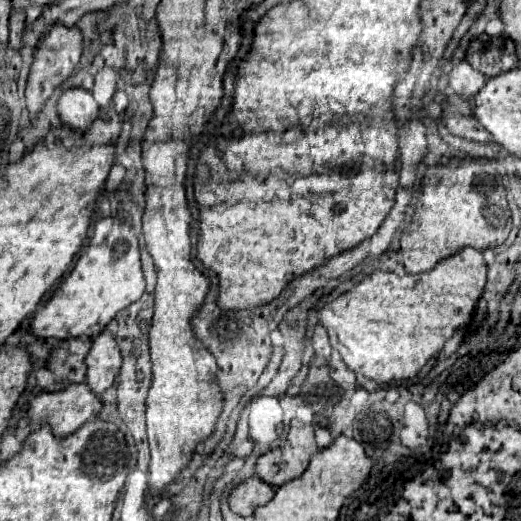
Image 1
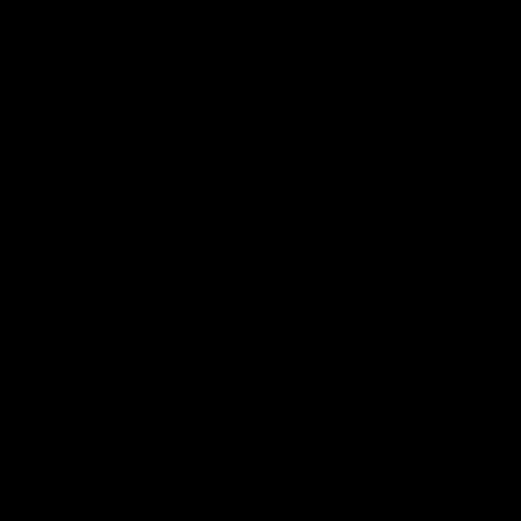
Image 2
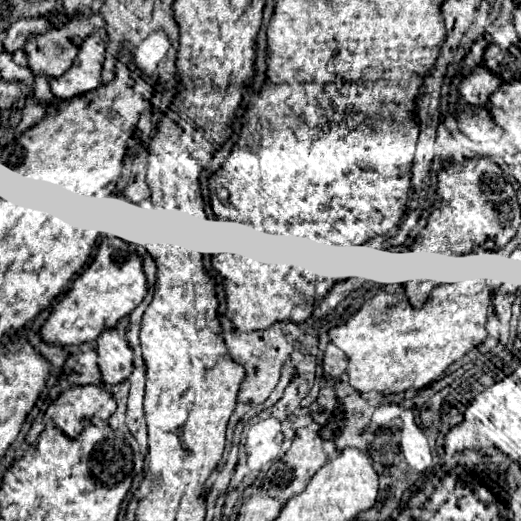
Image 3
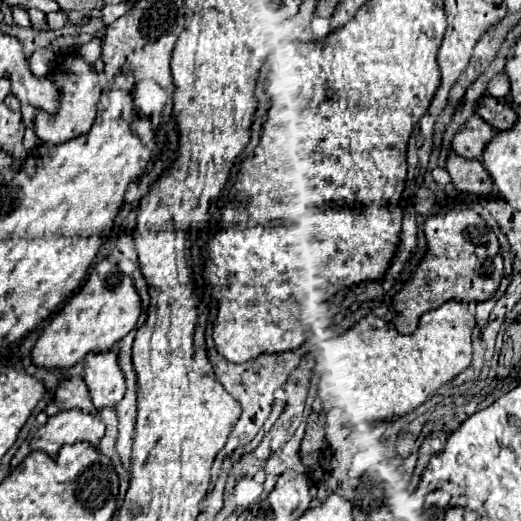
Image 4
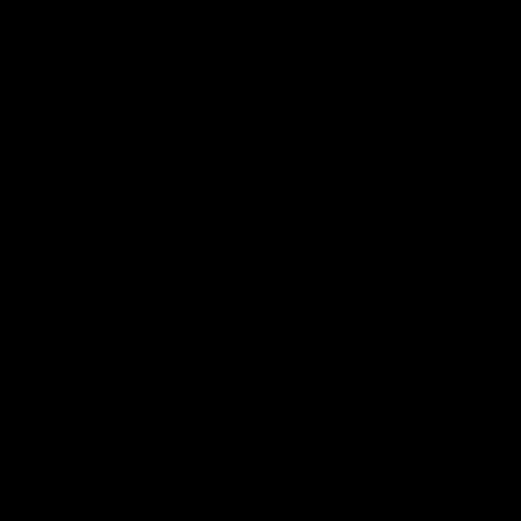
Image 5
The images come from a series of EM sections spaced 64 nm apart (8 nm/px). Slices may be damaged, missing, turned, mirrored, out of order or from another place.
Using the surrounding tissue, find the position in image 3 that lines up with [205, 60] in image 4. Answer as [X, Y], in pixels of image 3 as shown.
[214, 3]

